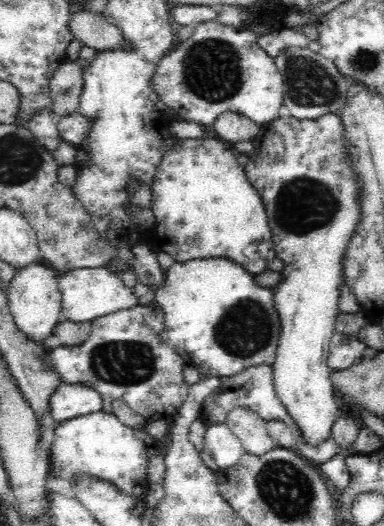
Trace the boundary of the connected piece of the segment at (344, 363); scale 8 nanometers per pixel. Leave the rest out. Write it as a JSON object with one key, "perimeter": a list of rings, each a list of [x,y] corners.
{"perimeter":[[[335,333],[331,338],[328,356],[329,368],[335,371],[343,371],[357,366],[363,360],[363,353],[366,349],[357,335],[342,335]]]}

